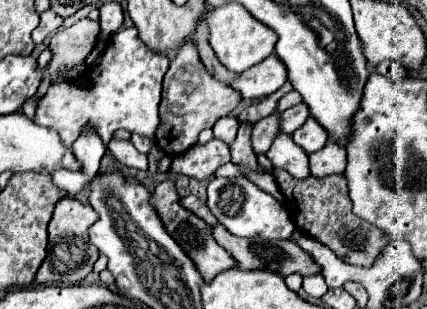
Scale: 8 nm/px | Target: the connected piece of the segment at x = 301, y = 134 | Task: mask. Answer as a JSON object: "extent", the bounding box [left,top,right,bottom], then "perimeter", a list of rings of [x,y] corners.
{"extent":[292,116,328,154],"perimeter":[[[310,116],[306,124],[292,134],[292,138],[298,146],[302,146],[310,154],[310,152],[324,148],[324,144],[328,142],[328,132]]]}

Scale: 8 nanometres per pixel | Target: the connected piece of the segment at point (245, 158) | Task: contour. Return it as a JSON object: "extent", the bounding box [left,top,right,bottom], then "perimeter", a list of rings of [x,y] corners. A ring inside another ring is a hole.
{"extent":[230,122,266,172],"perimeter":[[[242,122],[240,124],[240,130],[238,130],[238,136],[234,140],[234,144],[230,146],[230,154],[232,154],[232,162],[234,164],[242,164],[254,172],[266,172],[260,164],[258,164],[258,158],[252,150],[252,142],[250,142],[250,136],[252,136],[252,122]]]}

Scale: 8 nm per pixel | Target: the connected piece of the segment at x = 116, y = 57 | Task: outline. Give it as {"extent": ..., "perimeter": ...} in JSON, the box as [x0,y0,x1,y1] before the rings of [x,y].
{"extent":[36,28,170,146],"perimeter":[[[126,28],[116,32],[108,40],[102,62],[88,72],[86,86],[78,86],[76,82],[52,84],[44,98],[36,108],[36,124],[46,128],[56,128],[64,144],[72,146],[84,124],[96,126],[107,146],[112,134],[120,128],[128,132],[136,132],[146,138],[156,136],[156,128],[160,128],[160,94],[162,94],[162,78],[168,70],[170,60],[152,52],[140,38],[136,28]]]}

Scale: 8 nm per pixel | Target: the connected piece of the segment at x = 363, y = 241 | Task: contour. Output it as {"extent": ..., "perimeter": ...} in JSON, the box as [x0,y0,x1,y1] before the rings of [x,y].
{"extent":[270,168,388,268],"perimeter":[[[272,168],[270,174],[276,178],[276,184],[284,194],[284,206],[292,216],[294,224],[304,234],[328,246],[344,262],[370,268],[374,260],[380,256],[380,252],[388,246],[388,236],[380,228],[368,224],[366,220],[362,220],[352,212],[352,200],[348,196],[348,180],[344,174],[332,174],[324,178],[308,176],[304,180],[298,180],[290,176],[286,170],[278,168]]]}

